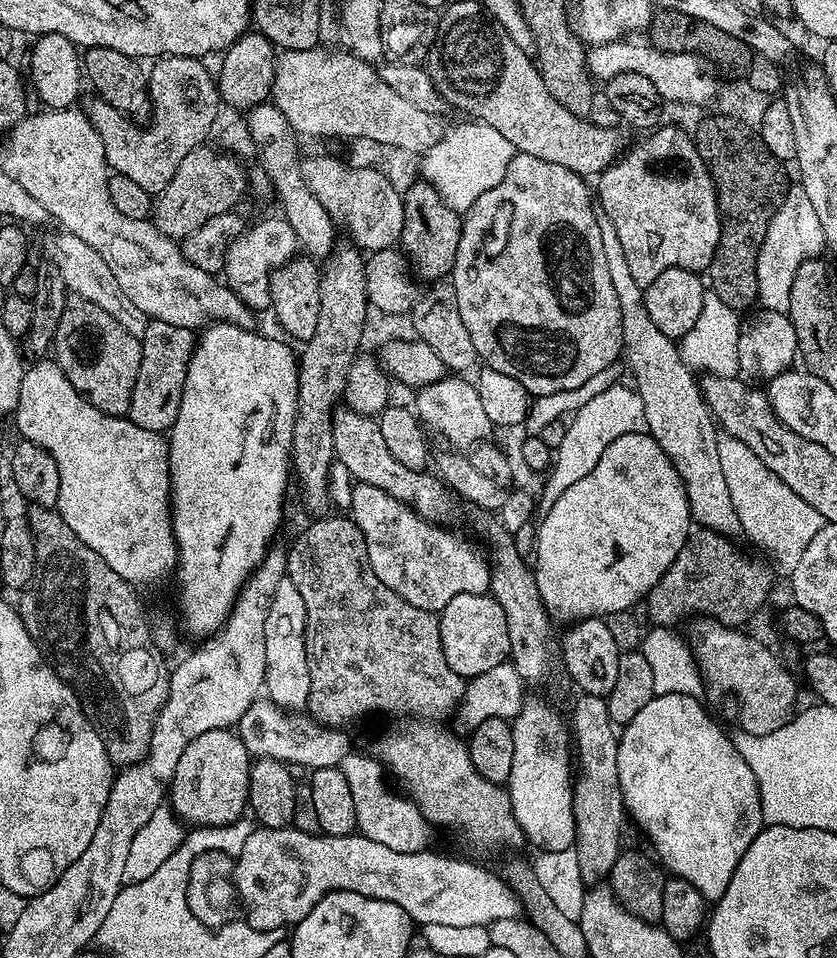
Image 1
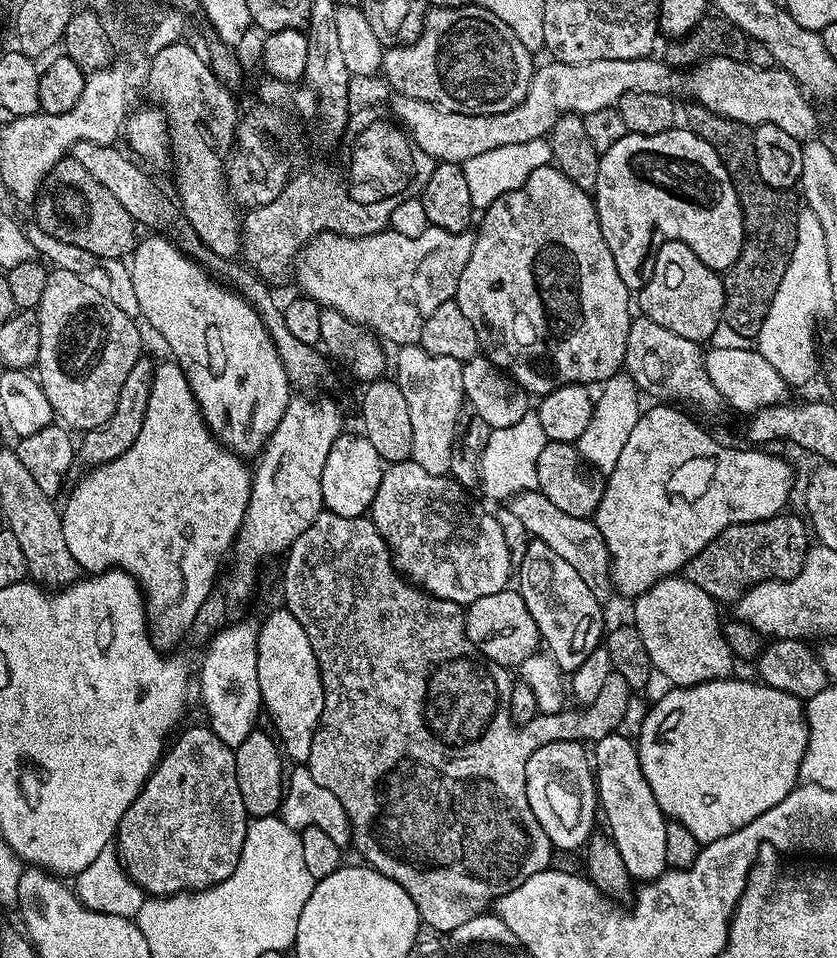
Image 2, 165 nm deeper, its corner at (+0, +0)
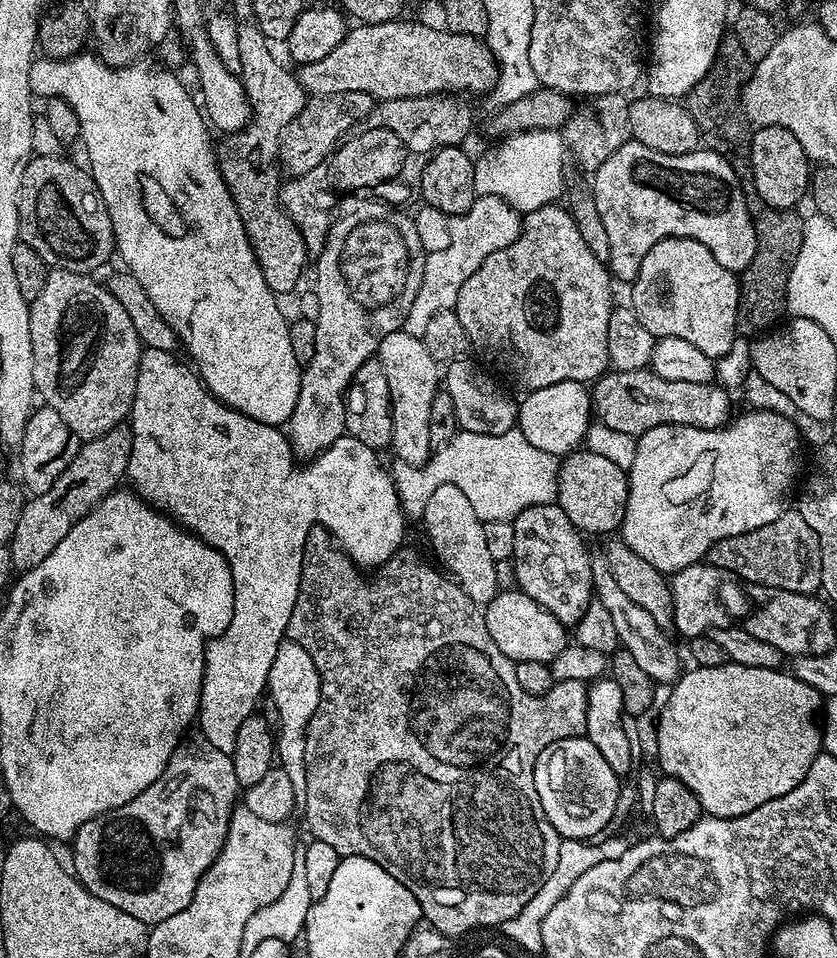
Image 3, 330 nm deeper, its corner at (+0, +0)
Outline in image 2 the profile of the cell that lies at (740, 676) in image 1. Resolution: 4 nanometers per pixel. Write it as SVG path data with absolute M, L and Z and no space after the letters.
M680 574L668 576L635 597L633 604L636 605L632 608L630 620L638 634L642 634L642 643L646 646L646 654L650 654L653 669L666 674L666 678L670 678L675 687L693 688L702 682L727 680L733 675L734 657L724 637L722 620L719 620L720 612L716 609L719 608L717 601L710 594L706 594L702 586L694 586L694 582L684 579Z

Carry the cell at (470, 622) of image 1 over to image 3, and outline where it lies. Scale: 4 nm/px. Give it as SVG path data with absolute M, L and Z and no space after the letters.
M500 590L484 608L486 630L490 630L490 638L498 642L498 650L506 654L514 662L542 662L551 665L562 650L570 644L570 632L565 624L558 622L550 610L538 606L534 598L525 592Z

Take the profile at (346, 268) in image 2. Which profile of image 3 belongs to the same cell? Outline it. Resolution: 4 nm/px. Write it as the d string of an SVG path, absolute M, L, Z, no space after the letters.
M477 196L474 206L461 216L450 219L450 246L446 250L434 250L424 257L424 273L420 292L414 298L414 306L410 306L408 319L404 321L403 331L412 336L423 337L426 334L426 325L433 320L438 310L453 310L458 302L458 290L498 250L510 246L520 233L522 223L521 213L511 208L502 198L493 196Z

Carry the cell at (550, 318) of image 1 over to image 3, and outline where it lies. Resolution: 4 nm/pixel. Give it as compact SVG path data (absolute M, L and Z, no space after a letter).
M559 203L547 204L533 212L525 212L522 216L520 233L510 246L490 254L470 278L458 290L458 302L455 306L455 312L458 314L458 322L462 322L462 330L466 330L469 345L473 349L477 348L484 356L489 356L506 375L512 380L517 380L524 387L524 390L541 388L542 386L554 386L554 382L566 382L567 380L578 380L581 382L595 382L609 371L608 362L608 339L610 338L610 314L614 307L612 301L612 284L614 277L605 261L594 258L590 246L582 242L582 234L578 234L578 226L574 226L574 218L567 207L560 208Z

